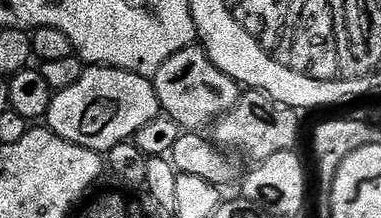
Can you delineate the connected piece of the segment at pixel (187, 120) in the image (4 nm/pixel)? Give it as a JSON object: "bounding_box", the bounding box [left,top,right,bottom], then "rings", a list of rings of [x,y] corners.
{"bounding_box":[154,44,242,132],"rings":[[[196,44],[174,52],[174,56],[156,70],[154,85],[161,111],[173,118],[184,132],[200,132],[204,130],[203,126],[211,127],[217,118],[234,108],[242,93],[240,83],[218,69]]]}

